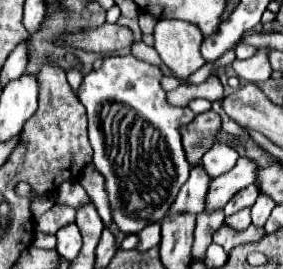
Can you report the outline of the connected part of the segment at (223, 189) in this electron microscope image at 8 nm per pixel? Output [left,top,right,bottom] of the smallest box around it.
[205,157,255,213]

